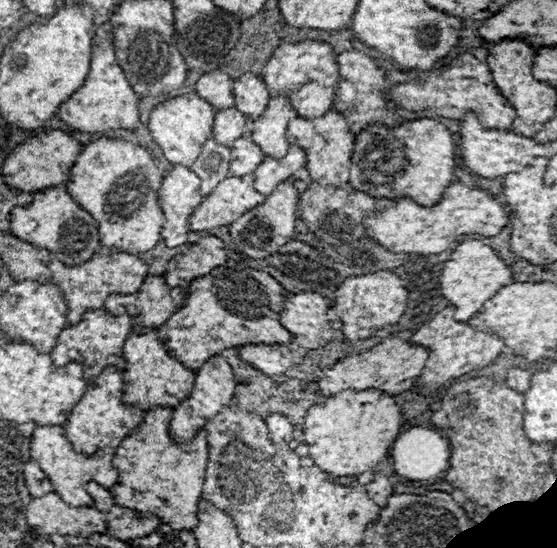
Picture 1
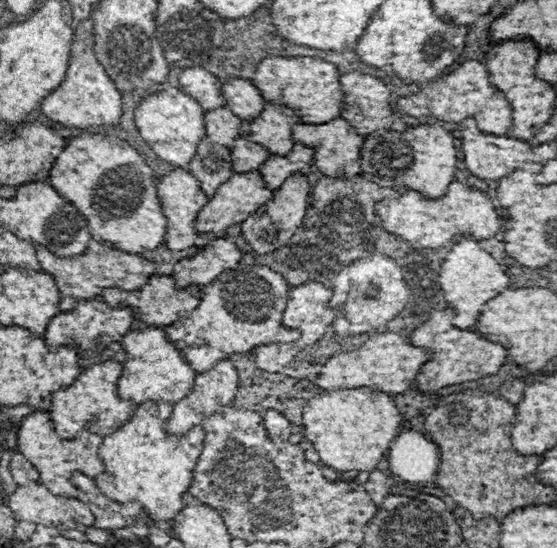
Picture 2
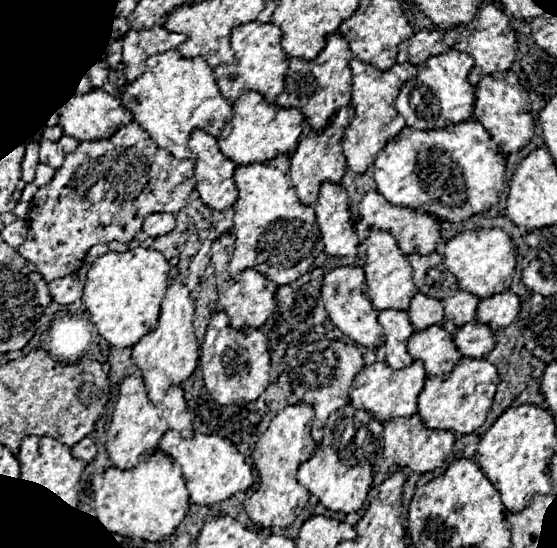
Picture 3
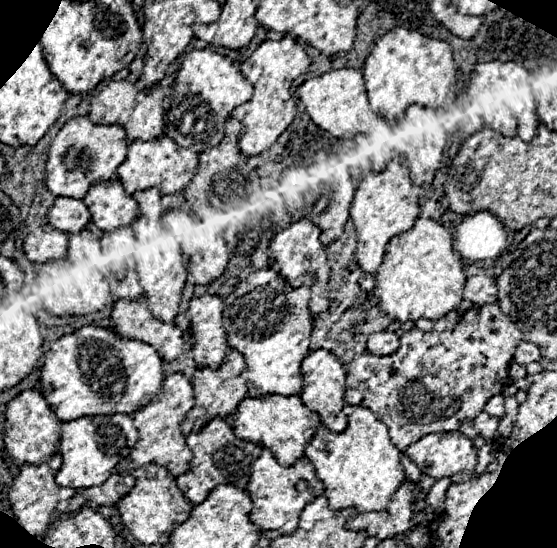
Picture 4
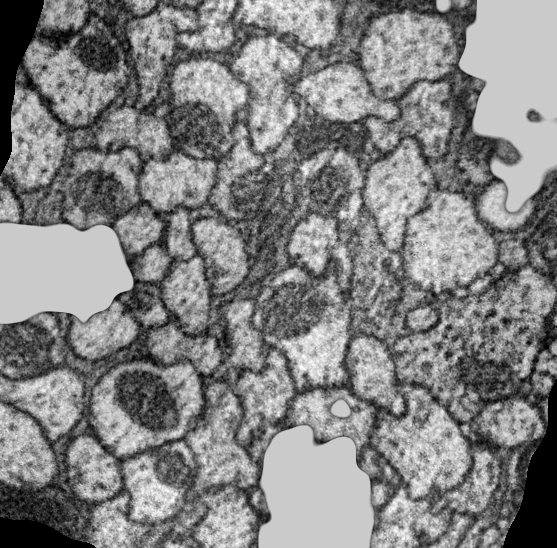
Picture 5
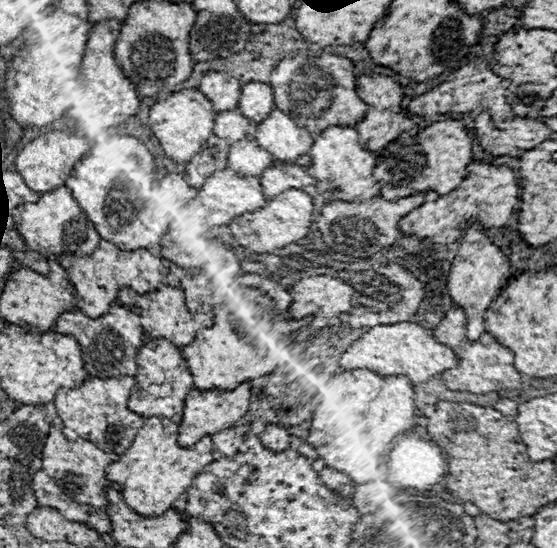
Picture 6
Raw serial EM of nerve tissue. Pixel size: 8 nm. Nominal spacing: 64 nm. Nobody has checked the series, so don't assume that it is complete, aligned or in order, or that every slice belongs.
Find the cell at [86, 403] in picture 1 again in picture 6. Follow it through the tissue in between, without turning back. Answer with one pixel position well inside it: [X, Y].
[97, 411]

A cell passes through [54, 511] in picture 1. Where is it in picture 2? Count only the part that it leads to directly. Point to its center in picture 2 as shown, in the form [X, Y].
[32, 502]

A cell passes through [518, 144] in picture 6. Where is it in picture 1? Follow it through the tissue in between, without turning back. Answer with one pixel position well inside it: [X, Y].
[489, 153]

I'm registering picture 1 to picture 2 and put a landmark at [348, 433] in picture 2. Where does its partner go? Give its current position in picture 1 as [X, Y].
[351, 436]

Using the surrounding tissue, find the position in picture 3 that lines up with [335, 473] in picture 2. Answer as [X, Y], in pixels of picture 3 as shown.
[90, 257]

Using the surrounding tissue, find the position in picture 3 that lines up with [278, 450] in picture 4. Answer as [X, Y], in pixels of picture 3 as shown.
[258, 107]

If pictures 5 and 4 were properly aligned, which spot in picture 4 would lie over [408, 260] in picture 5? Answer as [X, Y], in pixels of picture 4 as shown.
[381, 280]

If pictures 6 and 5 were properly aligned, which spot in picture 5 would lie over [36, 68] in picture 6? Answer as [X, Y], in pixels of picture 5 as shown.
[0, 453]

